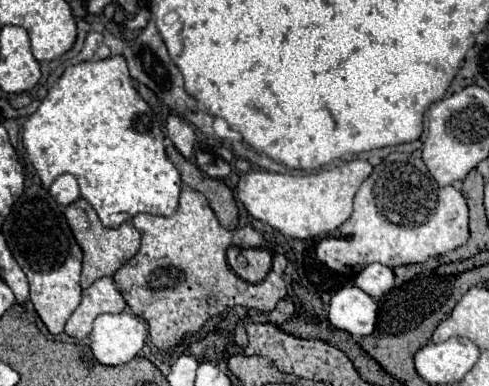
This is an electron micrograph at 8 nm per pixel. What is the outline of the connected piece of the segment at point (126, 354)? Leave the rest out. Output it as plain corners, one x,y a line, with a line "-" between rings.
133,313
99,315
93,323
91,351
103,365
129,363
145,345
147,323

